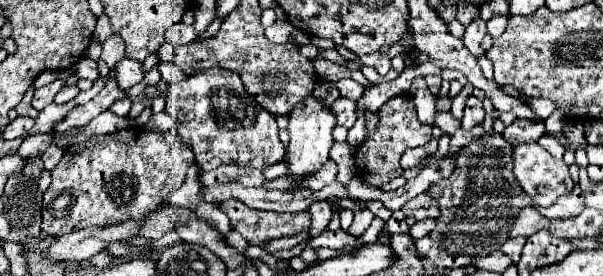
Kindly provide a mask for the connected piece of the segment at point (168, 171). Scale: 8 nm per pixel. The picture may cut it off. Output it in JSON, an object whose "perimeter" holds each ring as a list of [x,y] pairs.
{"perimeter":[[[131,127],[111,135],[93,135],[83,143],[63,149],[63,159],[51,171],[53,181],[43,197],[43,233],[63,235],[89,225],[115,225],[127,219],[143,219],[177,191],[189,165],[195,163],[177,131],[157,133]]]}

